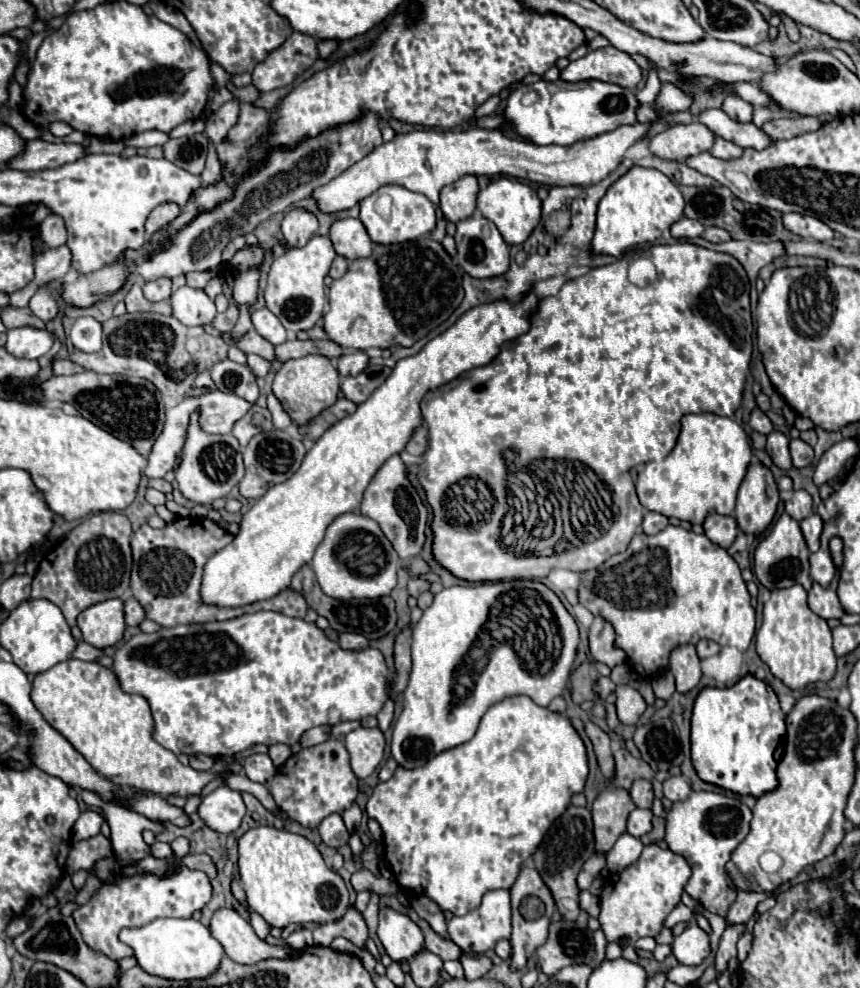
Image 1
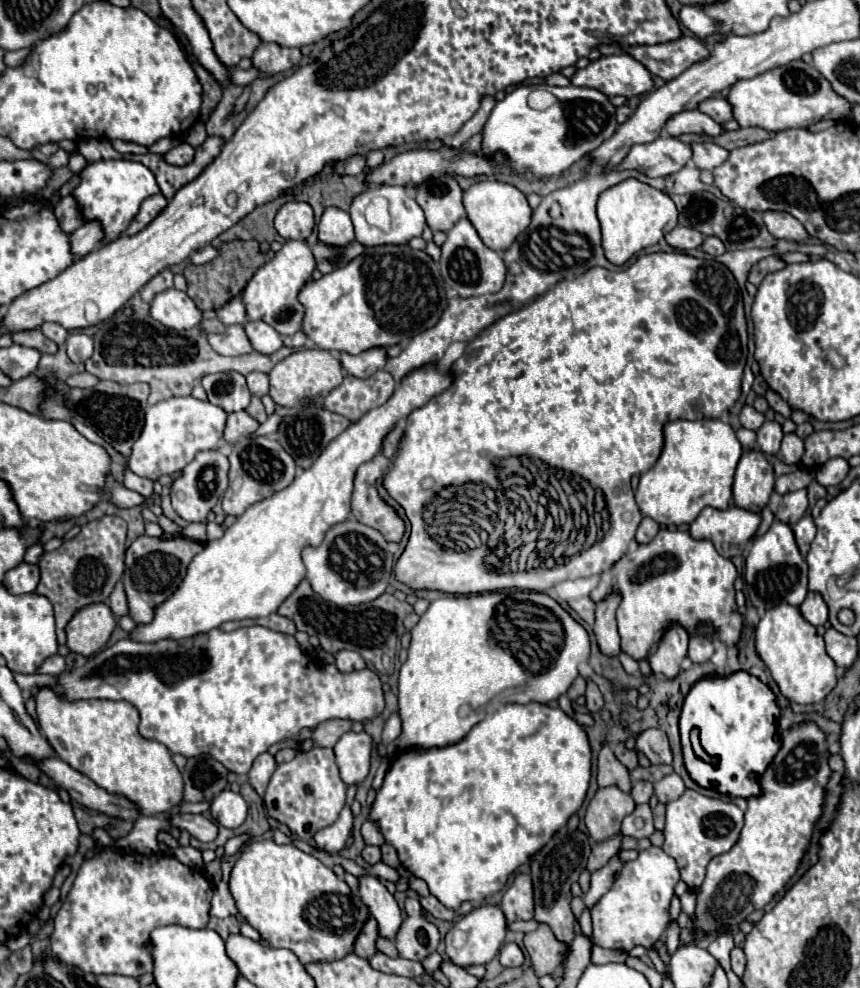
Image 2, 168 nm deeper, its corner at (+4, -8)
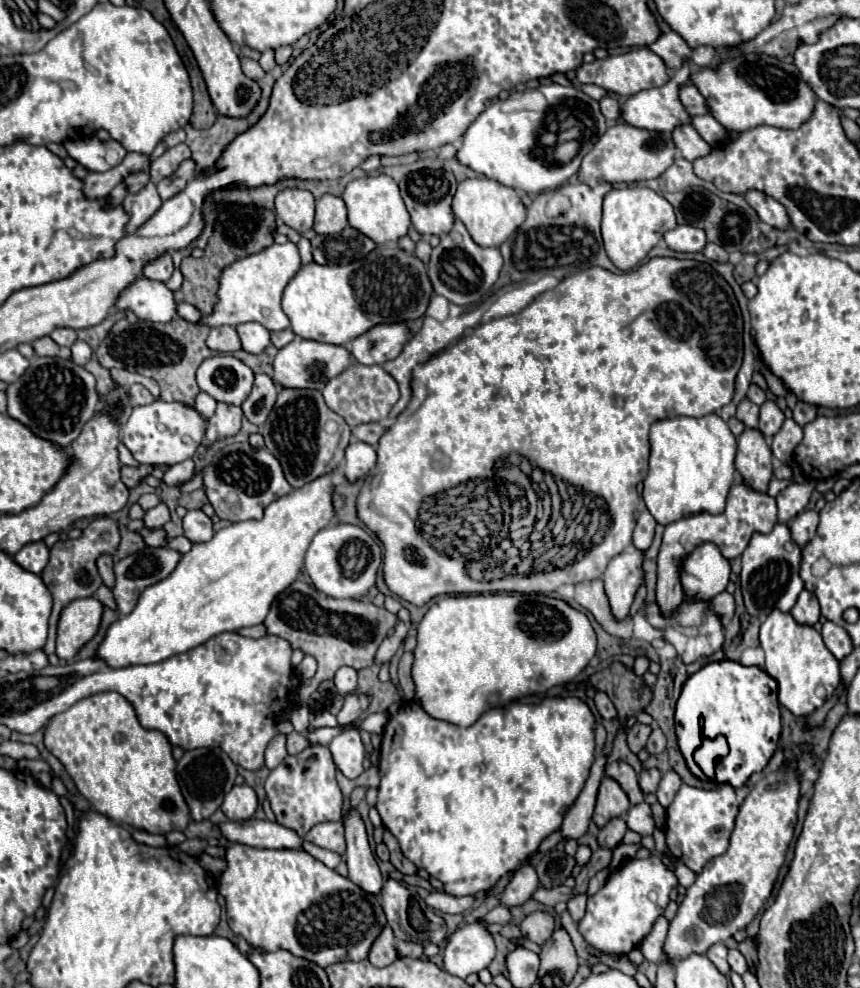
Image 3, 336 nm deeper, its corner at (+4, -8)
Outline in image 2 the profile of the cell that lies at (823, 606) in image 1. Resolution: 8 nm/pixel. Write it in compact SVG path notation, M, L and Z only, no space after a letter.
M808 591L804 603L802 603L798 609L800 609L802 617L804 617L808 623L816 625L816 627L818 627L818 625L824 625L824 623L828 621L828 607L826 607L824 599L822 599L818 593L814 593L814 591Z

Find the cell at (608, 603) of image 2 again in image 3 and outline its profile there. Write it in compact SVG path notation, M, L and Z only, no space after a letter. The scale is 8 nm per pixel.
M630 545L630 547L626 547L620 555L616 555L616 557L608 563L608 567L606 567L606 571L604 571L604 577L602 577L602 581L604 581L604 591L606 591L606 597L608 597L608 601L610 601L610 611L612 611L612 615L614 615L616 621L626 619L628 613L630 613L630 605L632 605L632 601L634 601L634 595L636 595L636 591L638 591L638 587L640 587L640 583L642 583L642 557L644 557L644 553L642 553L642 551L636 551L636 549Z

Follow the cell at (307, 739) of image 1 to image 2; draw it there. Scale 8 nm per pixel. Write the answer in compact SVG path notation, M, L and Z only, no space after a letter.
M328 719L324 723L320 723L320 727L314 729L312 737L314 737L314 743L316 747L332 747L342 733L350 731L354 721L350 719Z

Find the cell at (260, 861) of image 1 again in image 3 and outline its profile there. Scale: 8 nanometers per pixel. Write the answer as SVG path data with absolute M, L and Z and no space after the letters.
M230 845L226 851L228 869L222 873L218 891L226 899L228 925L234 933L242 935L250 945L264 951L288 949L296 957L304 957L320 967L338 961L360 961L368 957L370 945L386 925L382 905L376 895L366 893L350 879L328 869L322 861L306 851L294 849L254 849L244 845Z

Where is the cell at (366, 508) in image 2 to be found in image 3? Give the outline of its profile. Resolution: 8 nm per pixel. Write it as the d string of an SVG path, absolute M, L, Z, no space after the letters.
M352 443L346 449L346 463L344 463L344 475L350 483L356 483L358 479L366 477L372 467L376 465L376 451L368 443Z

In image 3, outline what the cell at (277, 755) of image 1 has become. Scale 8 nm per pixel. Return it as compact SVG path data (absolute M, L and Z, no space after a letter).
M296 731L288 735L288 755L298 755L308 747L308 739Z

